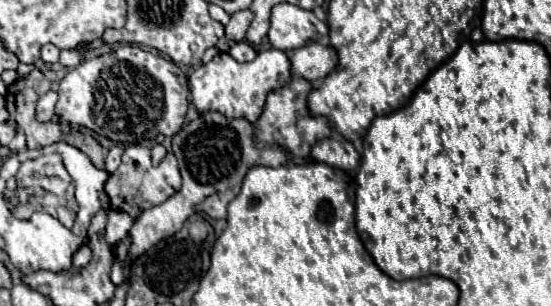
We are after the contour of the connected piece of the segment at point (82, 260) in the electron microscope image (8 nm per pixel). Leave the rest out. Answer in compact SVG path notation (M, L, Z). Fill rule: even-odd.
M81 246L77 252L75 252L75 256L73 256L73 266L75 268L83 268L83 266L87 266L89 262L91 262L91 250L89 250L88 246Z

